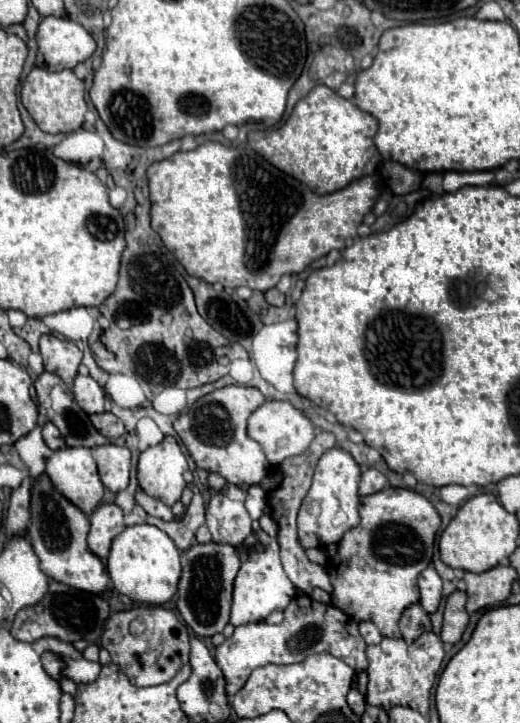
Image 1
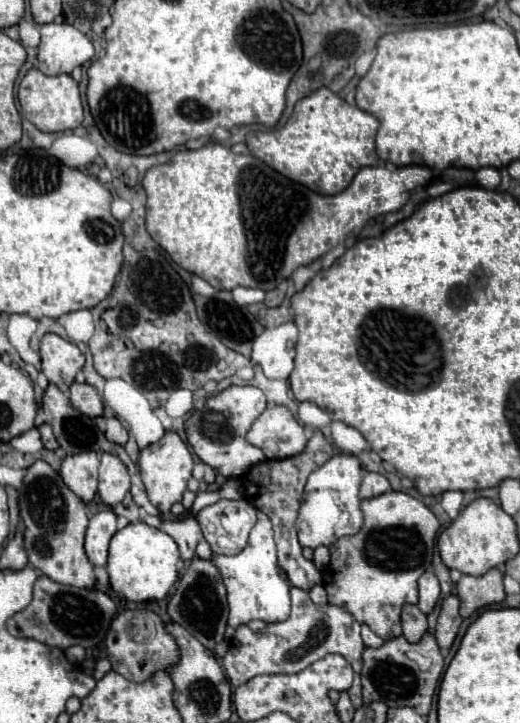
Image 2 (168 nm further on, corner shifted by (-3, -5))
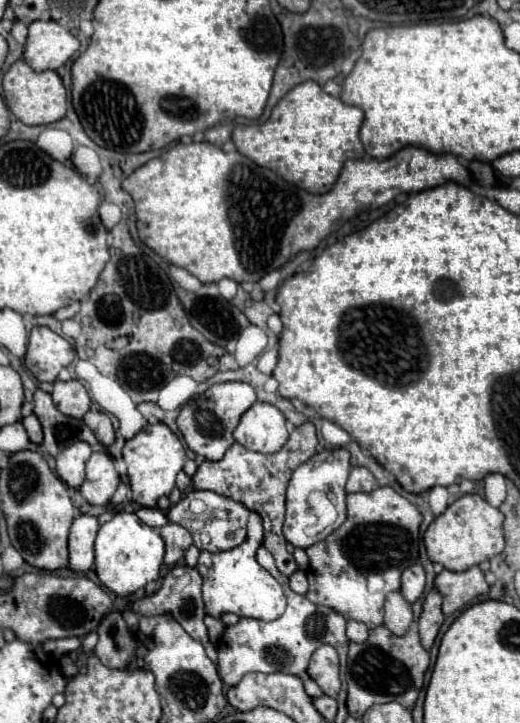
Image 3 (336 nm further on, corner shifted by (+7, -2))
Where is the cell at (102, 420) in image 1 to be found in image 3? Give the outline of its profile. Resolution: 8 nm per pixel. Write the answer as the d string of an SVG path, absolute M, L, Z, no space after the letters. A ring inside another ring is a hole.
M90 410L84 416L84 424L96 434L96 438L98 438L100 444L110 446L114 442L114 428L112 428L112 422L110 422L110 418L108 418L106 412Z

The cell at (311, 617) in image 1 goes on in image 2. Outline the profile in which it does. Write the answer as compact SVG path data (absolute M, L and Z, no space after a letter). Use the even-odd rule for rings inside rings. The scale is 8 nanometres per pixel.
M292 587L290 595L292 595L292 613L286 621L272 623L258 633L250 631L246 625L236 629L236 635L230 641L230 649L222 659L228 681L232 683L232 687L238 687L262 673L298 673L328 653L340 653L354 667L354 687L350 689L350 699L354 707L360 707L362 705L360 671L364 651L364 643L360 637L360 623L342 607L312 603L310 595L302 589Z

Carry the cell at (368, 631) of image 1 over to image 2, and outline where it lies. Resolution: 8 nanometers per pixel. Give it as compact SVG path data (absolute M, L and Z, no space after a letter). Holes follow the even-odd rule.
M362 625L362 639L364 639L364 645L366 647L380 647L384 641L382 641L382 637L378 637L368 625Z

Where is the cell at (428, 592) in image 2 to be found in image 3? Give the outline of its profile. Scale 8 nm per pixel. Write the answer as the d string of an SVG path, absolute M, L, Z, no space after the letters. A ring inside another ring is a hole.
M412 564L402 572L402 588L400 594L408 602L416 602L424 592L424 568L420 564Z

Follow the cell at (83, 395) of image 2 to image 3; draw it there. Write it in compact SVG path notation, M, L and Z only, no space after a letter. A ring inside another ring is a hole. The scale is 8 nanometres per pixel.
M70 380L70 382L56 382L52 390L52 400L56 402L56 408L62 414L68 414L72 418L82 418L90 410L90 396L82 382Z

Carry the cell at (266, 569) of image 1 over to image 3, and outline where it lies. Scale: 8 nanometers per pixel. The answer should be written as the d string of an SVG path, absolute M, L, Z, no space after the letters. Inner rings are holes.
M252 512L248 520L246 542L232 550L218 552L212 556L212 566L208 568L208 574L204 576L202 584L204 608L210 616L218 618L222 612L234 612L246 618L276 620L286 612L286 594L284 594L286 590L268 570L264 570L256 562L258 546L262 546L262 518L256 512Z

